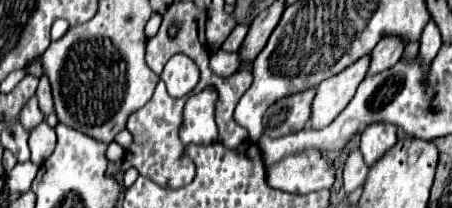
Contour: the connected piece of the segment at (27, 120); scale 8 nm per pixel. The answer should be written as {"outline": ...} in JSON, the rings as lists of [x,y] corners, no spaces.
{"outline":[[[31,97],[29,103],[23,107],[21,111],[21,125],[25,127],[25,131],[35,129],[41,121],[45,119],[45,115],[41,113],[41,109],[37,107],[37,97]]]}

